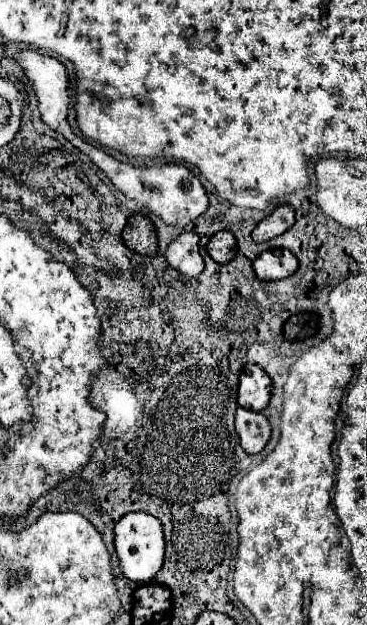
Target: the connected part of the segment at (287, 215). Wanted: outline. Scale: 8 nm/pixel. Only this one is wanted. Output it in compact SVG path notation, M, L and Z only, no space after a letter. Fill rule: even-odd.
M281 204L273 214L263 218L257 228L253 230L253 240L255 242L269 242L277 236L281 236L285 230L289 230L295 222L295 212L291 206Z

